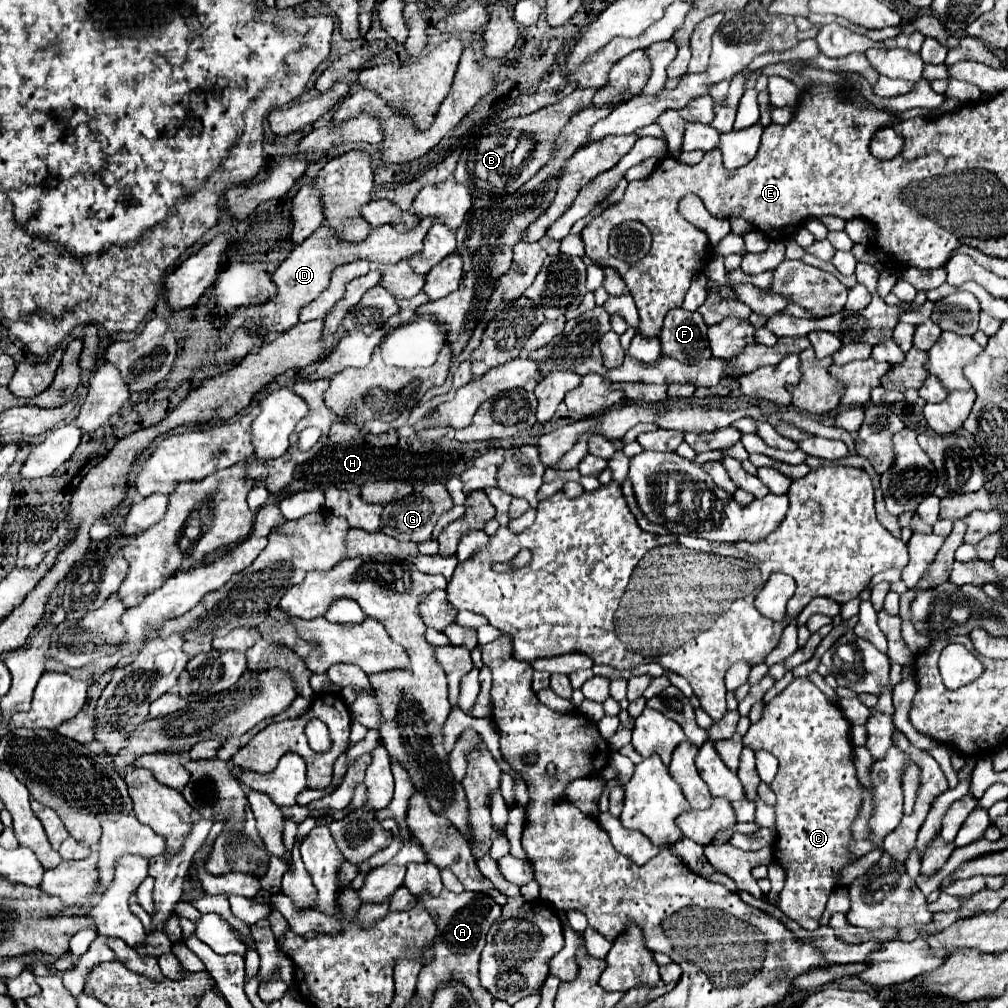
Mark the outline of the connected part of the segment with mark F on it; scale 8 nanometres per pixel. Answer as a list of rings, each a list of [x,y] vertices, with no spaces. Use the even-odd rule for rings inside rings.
[[[674,308],[666,314],[662,328],[662,354],[690,364],[712,356],[706,324],[698,312]]]

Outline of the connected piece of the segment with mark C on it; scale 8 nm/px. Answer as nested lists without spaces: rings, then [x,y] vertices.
[[[794,678],[792,684],[790,684],[780,696],[776,696],[770,704],[766,704],[762,718],[760,718],[758,722],[754,722],[754,724],[750,726],[750,730],[746,732],[746,736],[744,736],[744,746],[752,748],[754,752],[766,750],[766,752],[770,752],[772,756],[776,756],[776,758],[778,758],[778,764],[780,764],[780,766],[778,766],[778,774],[776,774],[774,782],[770,784],[770,788],[774,790],[774,794],[776,794],[776,798],[778,798],[778,800],[776,800],[776,806],[774,806],[774,810],[776,810],[776,832],[778,832],[778,840],[776,840],[776,844],[774,844],[774,858],[776,858],[776,862],[786,870],[786,884],[784,884],[784,888],[782,888],[782,892],[778,894],[778,898],[776,898],[774,904],[776,904],[788,918],[796,920],[802,928],[806,928],[806,930],[816,930],[816,928],[820,926],[820,918],[822,918],[822,912],[824,912],[824,906],[826,906],[828,896],[832,894],[832,890],[836,890],[836,888],[840,886],[840,872],[856,860],[856,858],[852,856],[852,852],[848,850],[850,844],[854,842],[850,828],[852,828],[852,822],[856,820],[856,816],[858,816],[860,810],[862,810],[862,792],[864,792],[864,788],[862,788],[862,784],[860,784],[858,778],[856,778],[854,744],[852,744],[852,740],[850,740],[850,722],[844,718],[844,714],[840,712],[840,708],[838,708],[836,704],[832,704],[808,678]]]

